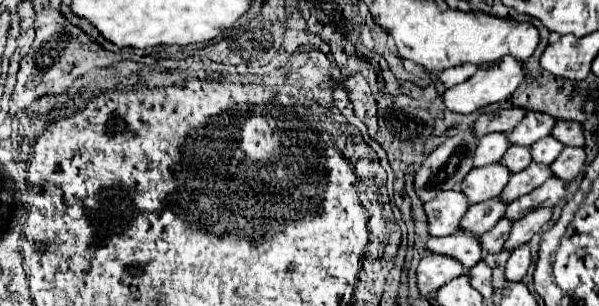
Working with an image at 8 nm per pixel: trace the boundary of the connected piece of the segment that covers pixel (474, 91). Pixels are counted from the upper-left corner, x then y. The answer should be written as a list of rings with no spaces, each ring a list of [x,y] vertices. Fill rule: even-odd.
[[[503,56],[499,62],[493,62],[493,64],[487,64],[487,66],[479,66],[477,74],[471,76],[469,80],[447,88],[445,106],[449,110],[453,110],[453,112],[459,112],[459,114],[471,114],[471,112],[475,112],[479,108],[485,108],[487,104],[495,104],[495,102],[507,100],[523,80],[525,80],[523,62],[519,62],[517,58],[511,58],[511,56]]]

